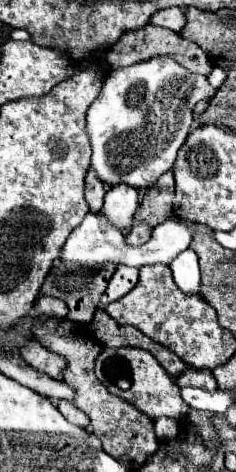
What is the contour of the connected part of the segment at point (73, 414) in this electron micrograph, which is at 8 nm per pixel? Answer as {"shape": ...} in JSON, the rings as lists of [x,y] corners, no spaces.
{"shape":[[[60,399],[56,405],[58,405],[60,413],[62,413],[68,421],[72,421],[72,423],[76,423],[76,425],[80,425],[80,427],[88,427],[88,425],[90,425],[88,415],[84,415],[84,411],[80,411],[72,401]]]}

